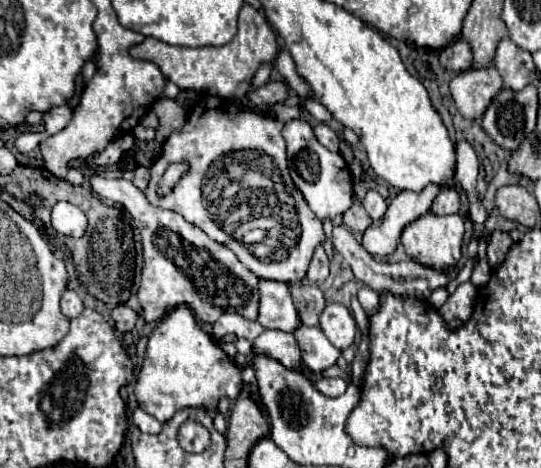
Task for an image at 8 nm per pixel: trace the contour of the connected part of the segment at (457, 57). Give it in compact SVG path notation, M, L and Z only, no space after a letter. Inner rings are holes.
M456 39L440 51L440 63L444 69L462 73L472 65L472 49L464 39ZM450 55L450 59L448 59Z

